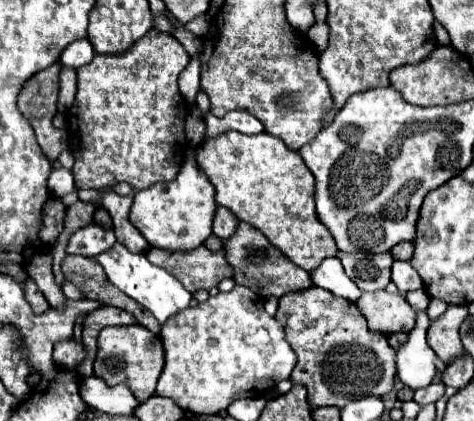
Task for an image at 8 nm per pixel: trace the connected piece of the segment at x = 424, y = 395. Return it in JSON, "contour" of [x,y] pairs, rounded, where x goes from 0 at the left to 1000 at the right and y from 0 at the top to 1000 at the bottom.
{"contour":[[[909,910],[905,919],[880,929],[871,948],[876,948],[884,962],[901,962],[901,957],[918,957],[922,948],[930,948],[935,933],[939,933],[939,914],[935,914],[935,910]]]}

